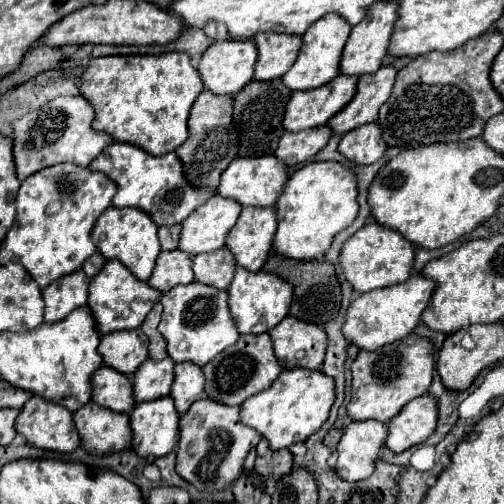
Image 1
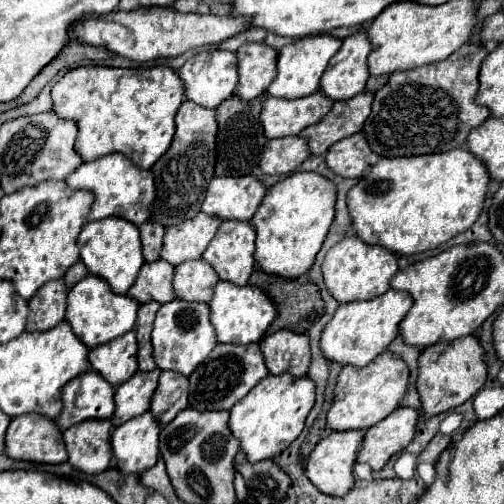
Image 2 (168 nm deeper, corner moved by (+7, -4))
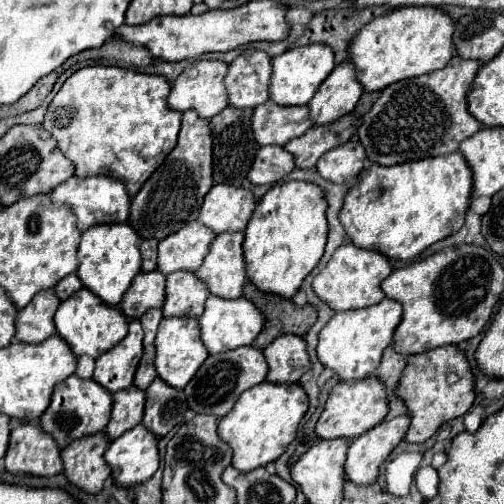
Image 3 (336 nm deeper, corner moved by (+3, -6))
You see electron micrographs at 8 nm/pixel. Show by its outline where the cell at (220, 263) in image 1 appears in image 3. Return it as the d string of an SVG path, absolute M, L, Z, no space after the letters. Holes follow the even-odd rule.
M179 270L167 276L167 300L163 304L165 316L195 316L199 318L205 310L209 290L205 282L189 270Z

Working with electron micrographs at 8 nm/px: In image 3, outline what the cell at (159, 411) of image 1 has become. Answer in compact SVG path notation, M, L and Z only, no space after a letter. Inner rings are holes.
M139 424L111 440L105 460L109 462L111 476L117 484L129 488L145 482L159 468L157 438Z

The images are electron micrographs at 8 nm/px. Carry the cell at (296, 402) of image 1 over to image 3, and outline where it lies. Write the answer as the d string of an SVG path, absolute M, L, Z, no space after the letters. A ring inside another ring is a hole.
M261 382L245 390L233 410L219 422L219 436L233 448L233 466L241 472L251 472L253 468L275 462L293 442L307 410L309 398L301 384Z

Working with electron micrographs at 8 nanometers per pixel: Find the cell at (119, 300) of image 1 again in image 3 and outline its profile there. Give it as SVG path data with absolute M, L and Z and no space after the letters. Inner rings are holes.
M81 288L77 290L77 294L73 294L71 298L59 304L55 312L55 328L57 334L73 348L77 356L87 354L91 358L97 358L99 354L107 352L109 348L113 348L117 342L125 338L129 328L129 318L119 308L101 302L101 298L97 298L91 290Z

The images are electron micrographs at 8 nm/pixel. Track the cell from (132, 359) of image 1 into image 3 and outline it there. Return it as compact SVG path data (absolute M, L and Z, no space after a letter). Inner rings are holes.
M135 320L129 324L129 334L111 350L97 358L93 380L109 392L125 390L133 384L137 364L143 356L143 330Z

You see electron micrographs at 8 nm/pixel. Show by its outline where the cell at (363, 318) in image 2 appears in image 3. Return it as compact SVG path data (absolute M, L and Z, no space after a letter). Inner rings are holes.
M385 298L383 302L361 310L335 312L335 316L319 332L317 358L325 368L331 368L341 380L363 380L379 366L381 354L393 342L401 318L403 306L391 298Z

